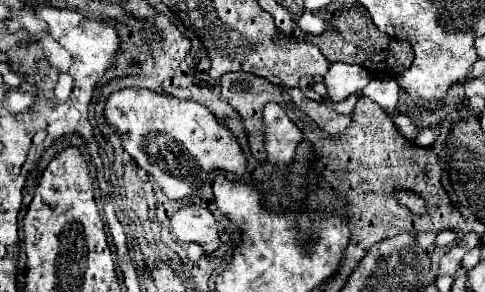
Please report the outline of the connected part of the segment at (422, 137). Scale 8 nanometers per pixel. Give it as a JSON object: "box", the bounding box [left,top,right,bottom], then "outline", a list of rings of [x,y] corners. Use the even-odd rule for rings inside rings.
{"box":[416,127,442,147],"outline":[[[430,127],[430,129],[420,129],[418,131],[418,137],[416,137],[416,143],[422,145],[422,147],[428,147],[436,137],[440,137],[442,133],[442,127]]]}

